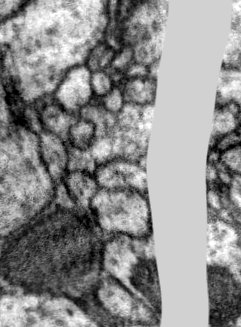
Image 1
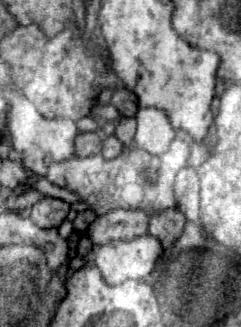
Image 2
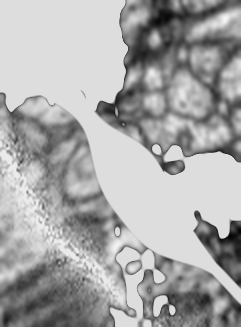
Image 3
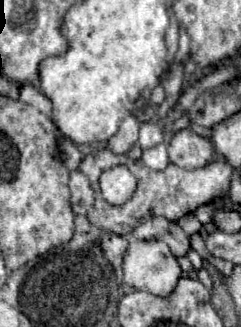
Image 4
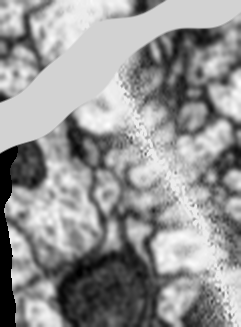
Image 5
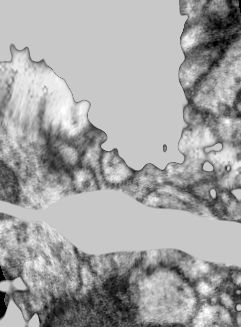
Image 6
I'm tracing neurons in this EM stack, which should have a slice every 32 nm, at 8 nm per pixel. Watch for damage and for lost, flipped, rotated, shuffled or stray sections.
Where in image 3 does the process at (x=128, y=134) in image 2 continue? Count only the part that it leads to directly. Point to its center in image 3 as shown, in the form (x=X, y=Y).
(x=152, y=78)

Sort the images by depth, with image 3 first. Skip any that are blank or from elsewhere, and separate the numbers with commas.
3, 6, 4, 5, 1, 2

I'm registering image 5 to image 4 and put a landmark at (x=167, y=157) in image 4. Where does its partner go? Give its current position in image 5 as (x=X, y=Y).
(x=176, y=129)

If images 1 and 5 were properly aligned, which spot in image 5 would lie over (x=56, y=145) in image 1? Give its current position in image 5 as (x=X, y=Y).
(x=111, y=183)

